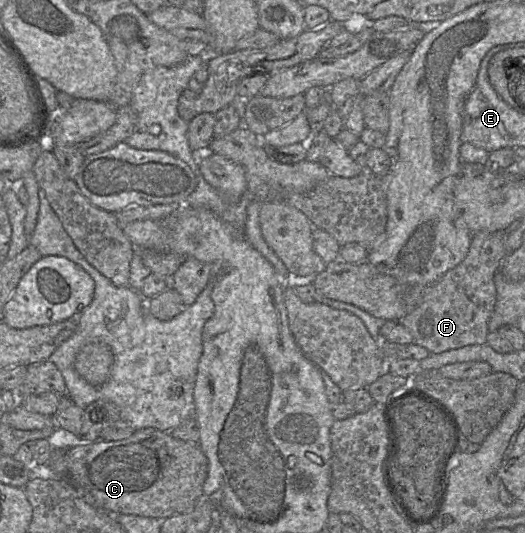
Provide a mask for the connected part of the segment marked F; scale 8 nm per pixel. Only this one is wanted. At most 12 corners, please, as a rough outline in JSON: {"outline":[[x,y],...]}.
{"outline":[[506,231],[472,233],[464,260],[400,320],[441,353],[487,343]]}

